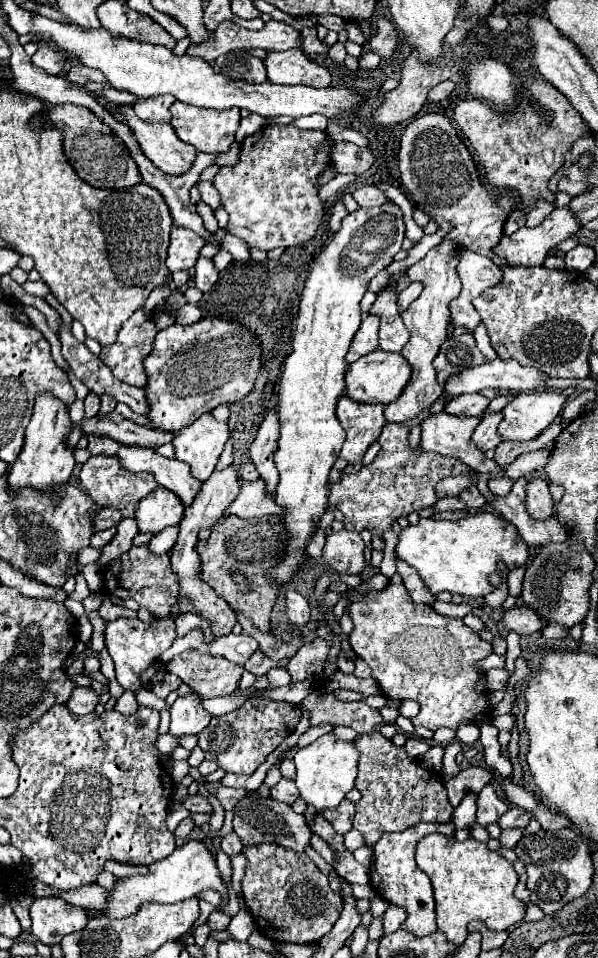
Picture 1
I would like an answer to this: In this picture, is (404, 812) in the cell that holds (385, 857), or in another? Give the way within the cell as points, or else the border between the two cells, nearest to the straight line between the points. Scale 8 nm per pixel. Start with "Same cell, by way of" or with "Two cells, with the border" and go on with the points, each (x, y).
Two cells, with the border (373, 849), (376, 843), (379, 843), (380, 837), (383, 834), (402, 832), (423, 822), (446, 824), (452, 820)

